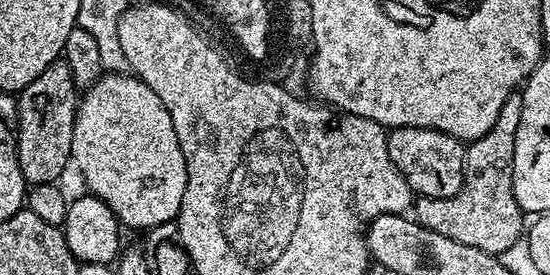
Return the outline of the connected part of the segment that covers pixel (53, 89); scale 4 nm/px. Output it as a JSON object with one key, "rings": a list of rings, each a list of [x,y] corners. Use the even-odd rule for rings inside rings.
{"rings":[[[58,58],[55,63],[48,65],[36,81],[32,81],[23,91],[17,92],[18,115],[16,118],[16,146],[18,148],[18,160],[20,161],[20,173],[24,173],[27,184],[55,183],[66,171],[66,166],[71,166],[72,160],[72,129],[74,128],[74,117],[78,112],[78,101],[80,98],[79,88],[74,86],[72,69],[65,58]]]}

